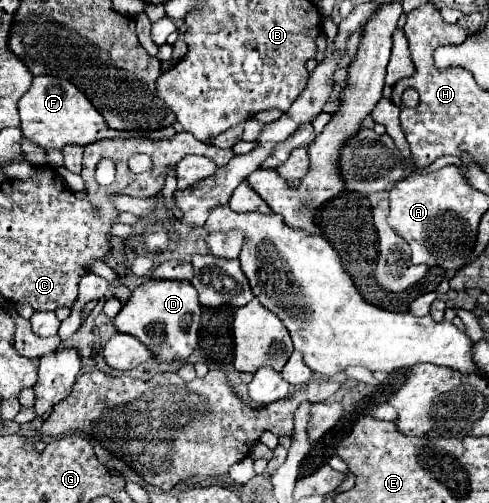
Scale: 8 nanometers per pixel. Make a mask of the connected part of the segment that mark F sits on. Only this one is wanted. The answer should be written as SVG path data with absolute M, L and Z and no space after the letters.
M34 76L30 90L20 98L20 118L24 138L42 148L64 148L68 144L86 146L102 138L130 138L144 136L142 132L122 132L112 130L104 122L102 114L92 106L92 102L68 80L56 76Z

